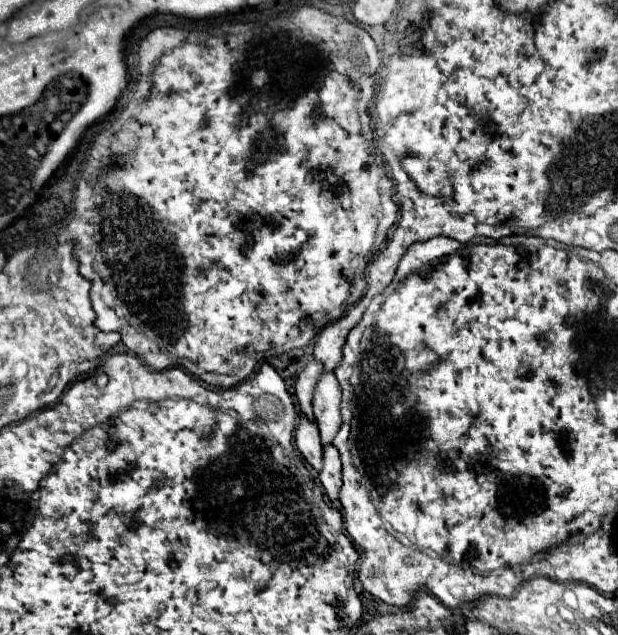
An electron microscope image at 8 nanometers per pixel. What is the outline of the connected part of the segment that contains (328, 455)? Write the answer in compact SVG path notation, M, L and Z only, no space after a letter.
M335 445L323 447L323 469L319 471L319 481L325 487L325 493L331 501L339 499L341 489L341 459Z

